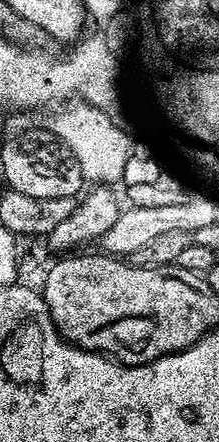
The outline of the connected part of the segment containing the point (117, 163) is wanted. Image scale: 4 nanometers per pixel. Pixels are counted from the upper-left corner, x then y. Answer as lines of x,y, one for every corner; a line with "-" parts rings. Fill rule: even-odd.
73,102
57,116
51,125
54,137
65,141
65,149
77,160
82,177
97,186
113,186
123,174
123,166
127,166
127,158
131,147
131,139
124,127
114,124
109,117
97,108
84,102

